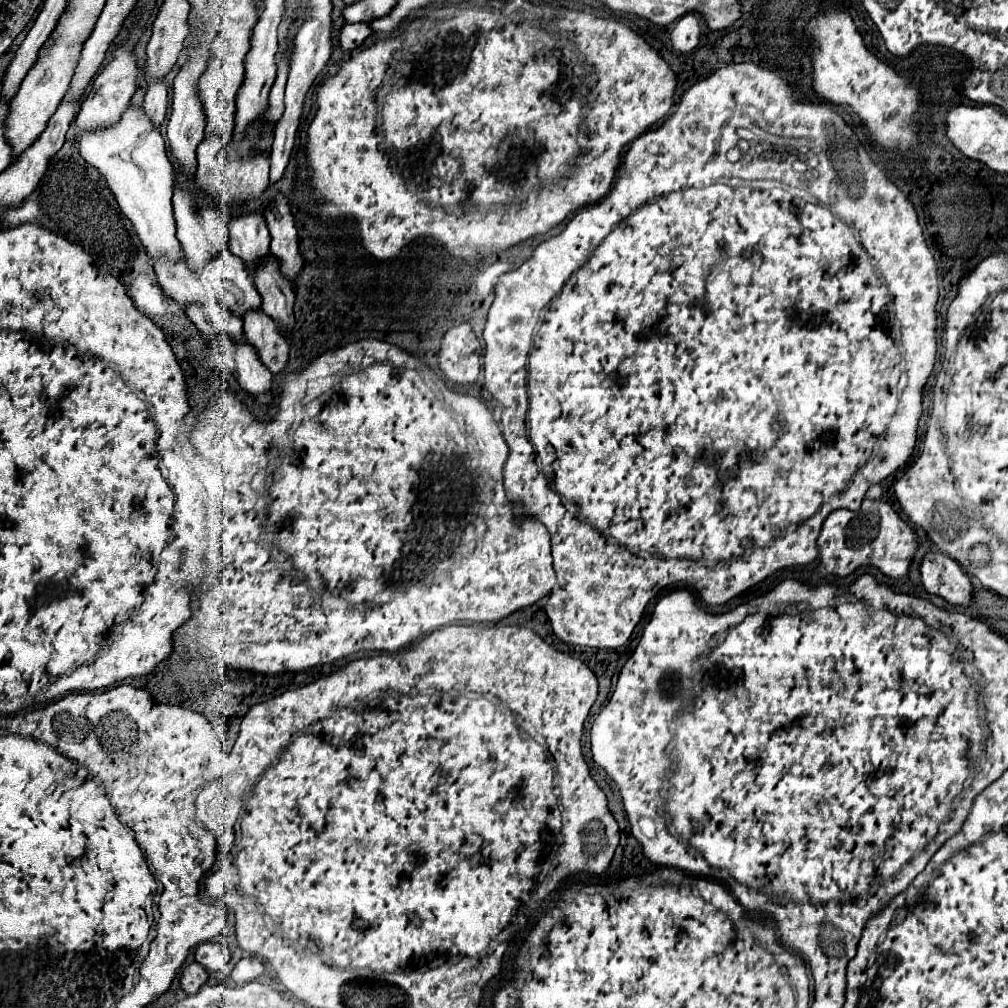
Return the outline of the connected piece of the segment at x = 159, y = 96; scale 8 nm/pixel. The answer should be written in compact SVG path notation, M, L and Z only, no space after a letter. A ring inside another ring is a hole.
M163 81L149 85L143 101L143 111L147 119L153 123L153 127L159 127L163 123L165 111L167 111L167 89Z

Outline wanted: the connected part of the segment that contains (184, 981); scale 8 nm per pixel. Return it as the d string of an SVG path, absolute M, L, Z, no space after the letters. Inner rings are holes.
M191 963L181 973L181 987L187 993L197 993L207 983L207 977L209 977L209 973L201 965Z

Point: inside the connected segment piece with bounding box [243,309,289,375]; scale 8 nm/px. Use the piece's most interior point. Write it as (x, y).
(262, 333)

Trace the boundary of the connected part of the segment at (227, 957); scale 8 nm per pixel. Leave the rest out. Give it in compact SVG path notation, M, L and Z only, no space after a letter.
M209 941L197 947L195 961L201 963L207 971L221 971L231 961L231 951L221 943Z

